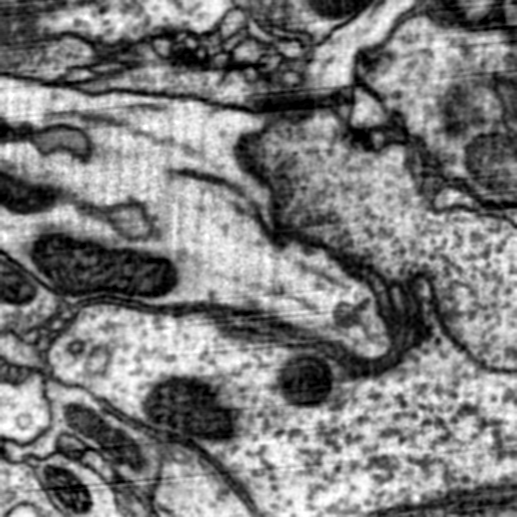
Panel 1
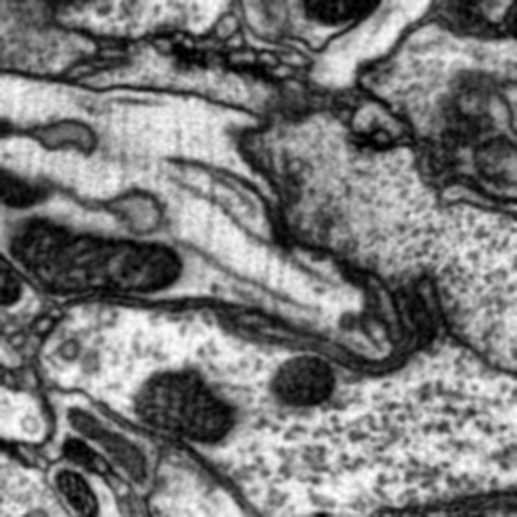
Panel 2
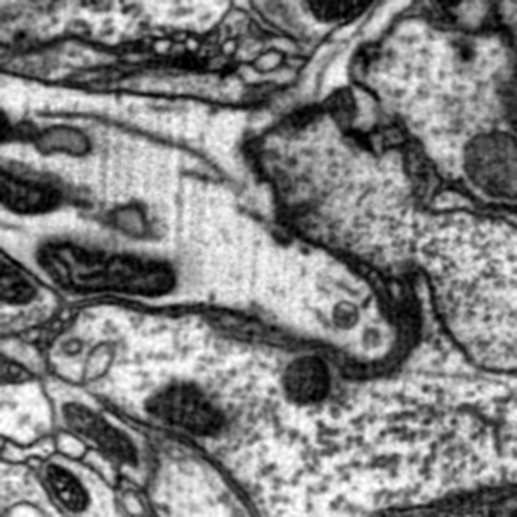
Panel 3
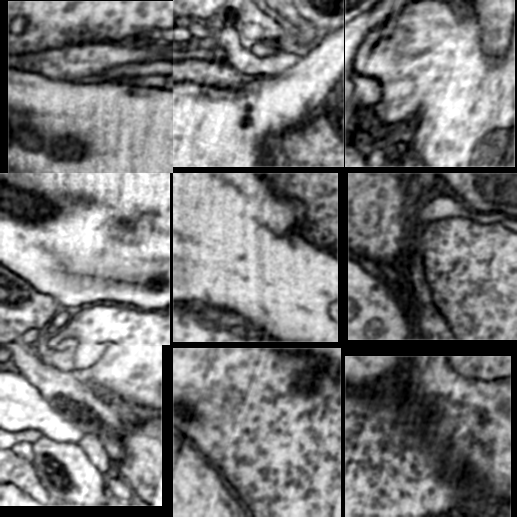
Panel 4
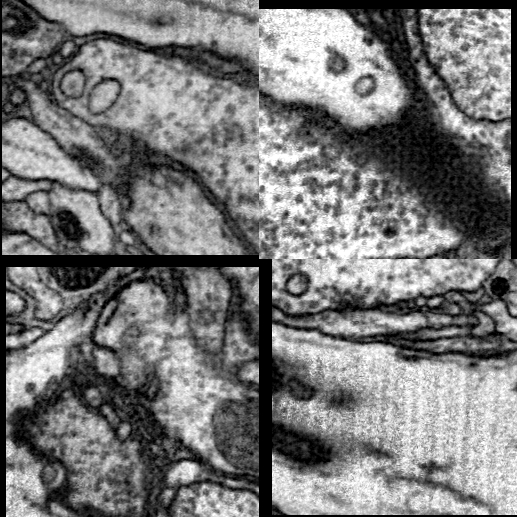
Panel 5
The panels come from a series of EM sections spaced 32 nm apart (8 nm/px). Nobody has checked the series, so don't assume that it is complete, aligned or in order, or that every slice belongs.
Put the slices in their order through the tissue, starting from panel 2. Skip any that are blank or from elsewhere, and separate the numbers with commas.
2, 1, 3, 4, 5

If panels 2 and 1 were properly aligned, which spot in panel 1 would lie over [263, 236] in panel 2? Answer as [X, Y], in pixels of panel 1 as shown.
[254, 238]

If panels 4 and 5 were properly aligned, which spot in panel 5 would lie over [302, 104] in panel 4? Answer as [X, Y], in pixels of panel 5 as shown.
[50, 375]

